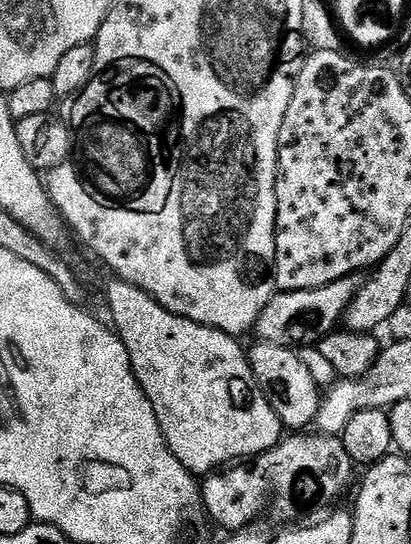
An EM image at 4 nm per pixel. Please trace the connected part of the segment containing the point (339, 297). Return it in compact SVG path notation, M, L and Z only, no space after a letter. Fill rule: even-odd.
M353 275L334 279L326 287L307 289L306 291L290 291L289 293L273 292L270 303L262 309L254 326L255 336L262 341L303 347L316 345L322 338L337 328L336 325L345 318L354 295L362 284L359 276Z

